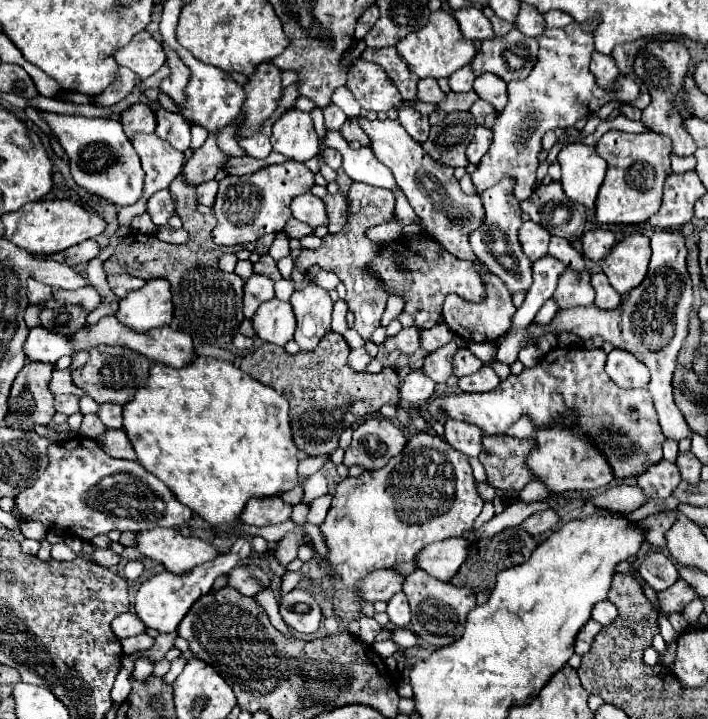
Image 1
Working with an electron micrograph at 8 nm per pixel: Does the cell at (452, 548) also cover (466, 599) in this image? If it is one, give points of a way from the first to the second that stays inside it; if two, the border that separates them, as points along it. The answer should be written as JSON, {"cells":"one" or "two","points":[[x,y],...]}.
{"cells":"two","points":[[417,569],[427,572],[430,576],[433,576],[434,578],[441,580],[442,582],[451,582]]}

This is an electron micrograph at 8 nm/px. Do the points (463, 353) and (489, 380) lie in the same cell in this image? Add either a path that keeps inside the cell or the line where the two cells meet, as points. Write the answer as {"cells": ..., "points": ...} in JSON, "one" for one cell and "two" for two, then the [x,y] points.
{"cells":"two","points":[[459,379],[461,379],[461,377],[469,376],[475,374],[476,372],[479,372],[480,368],[482,368],[484,364]]}

